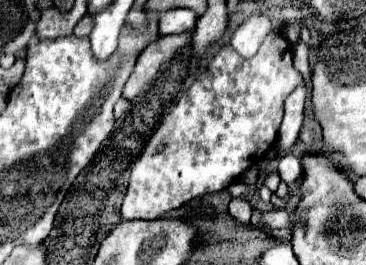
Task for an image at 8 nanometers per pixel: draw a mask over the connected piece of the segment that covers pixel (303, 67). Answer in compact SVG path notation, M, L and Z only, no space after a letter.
M298 42L293 47L293 65L302 74L307 87L311 84L311 71L309 64L310 47L302 42Z

